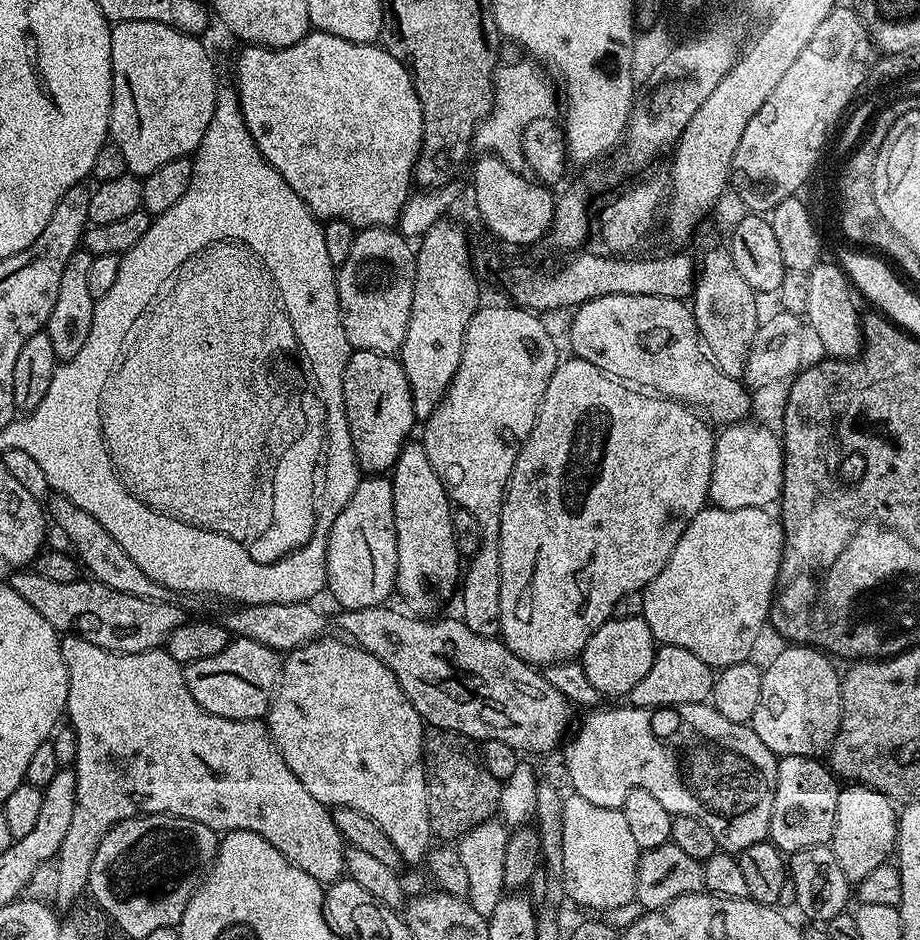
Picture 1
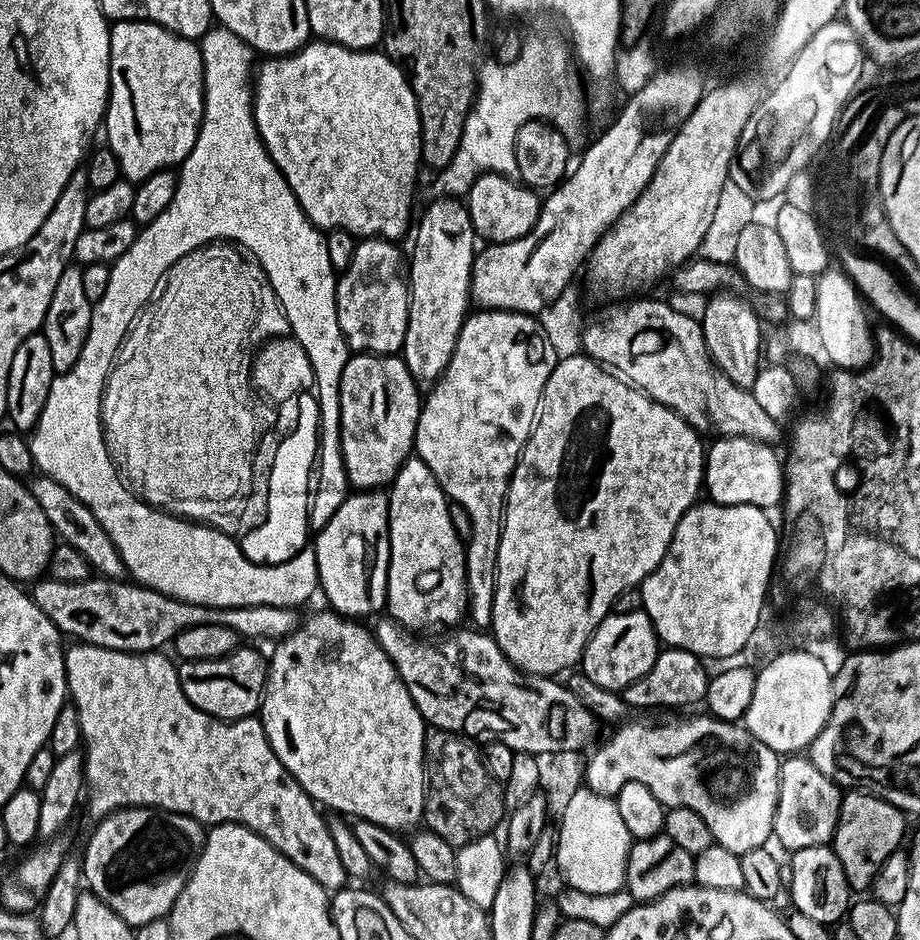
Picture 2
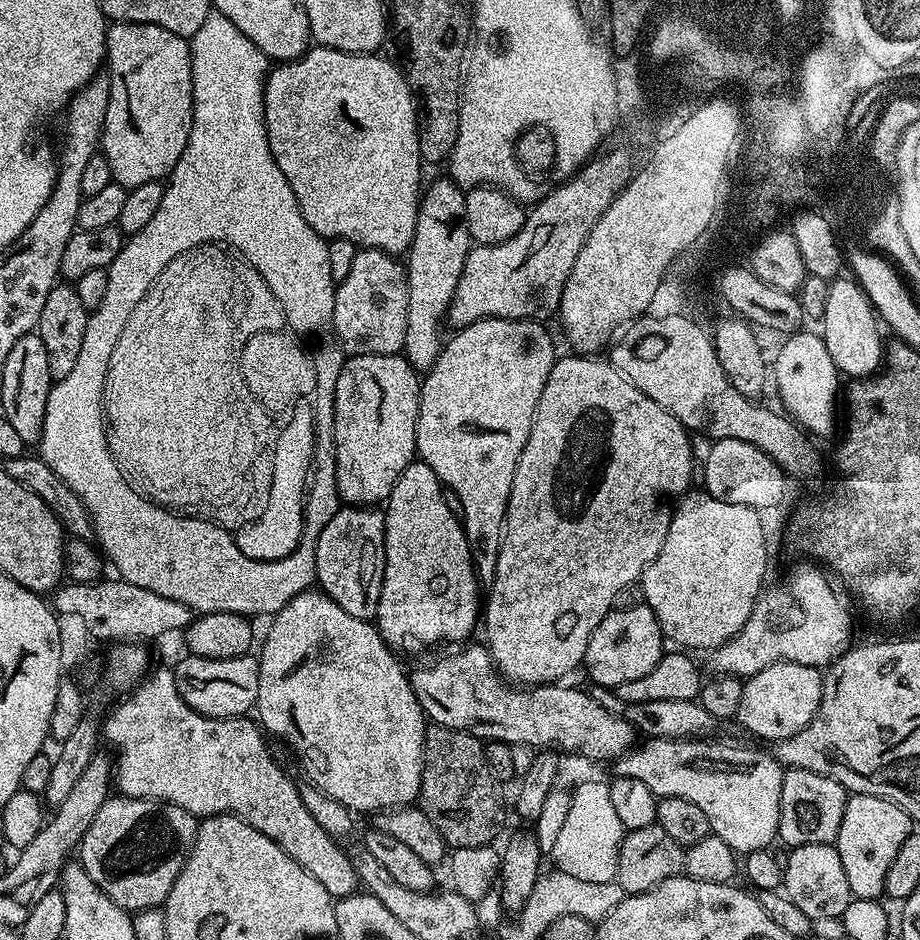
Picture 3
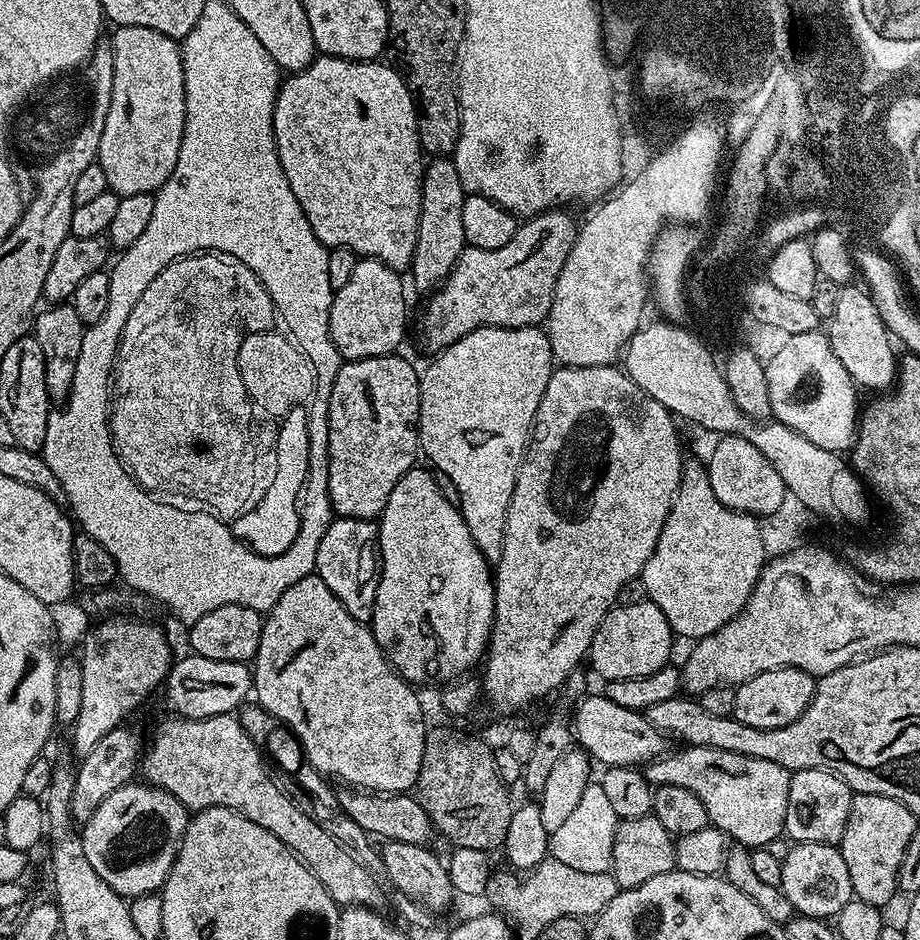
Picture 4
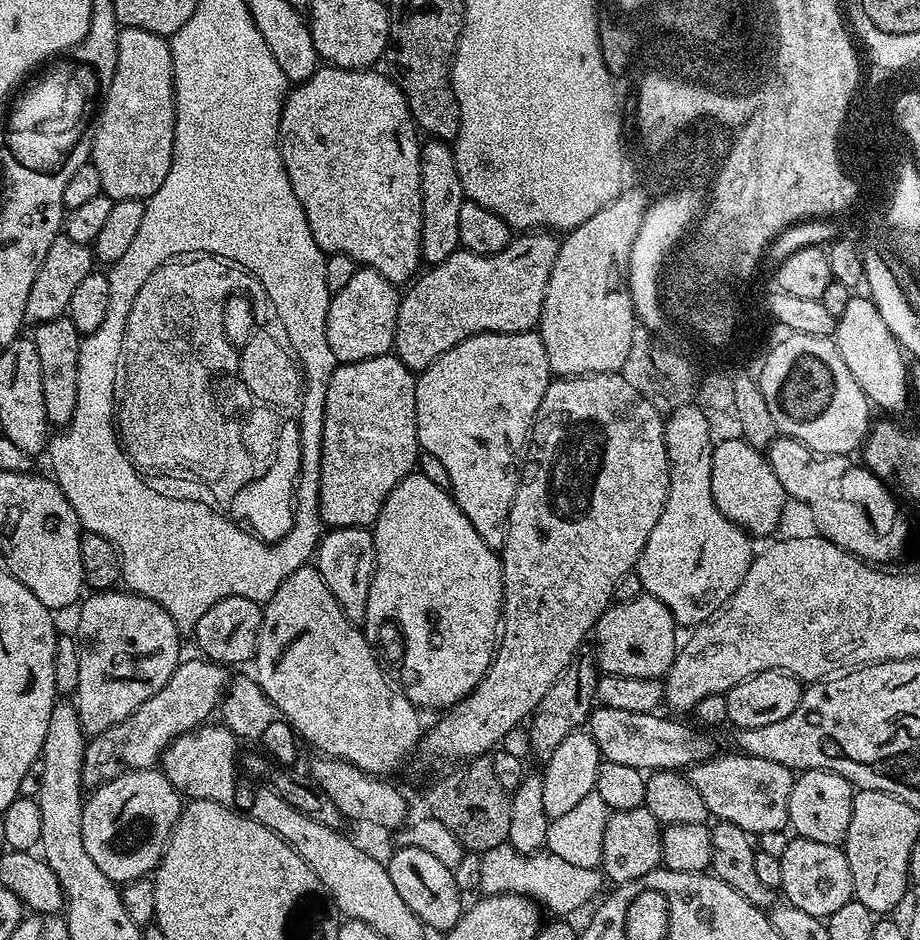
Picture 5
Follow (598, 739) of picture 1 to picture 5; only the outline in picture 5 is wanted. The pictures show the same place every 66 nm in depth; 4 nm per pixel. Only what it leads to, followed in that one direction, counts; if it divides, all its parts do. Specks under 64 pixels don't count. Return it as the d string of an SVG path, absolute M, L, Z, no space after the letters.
M716 754L712 759L692 766L690 779L694 790L702 794L702 802L706 802L709 813L717 821L734 823L749 834L784 832L789 827L793 769L766 758L735 755Z

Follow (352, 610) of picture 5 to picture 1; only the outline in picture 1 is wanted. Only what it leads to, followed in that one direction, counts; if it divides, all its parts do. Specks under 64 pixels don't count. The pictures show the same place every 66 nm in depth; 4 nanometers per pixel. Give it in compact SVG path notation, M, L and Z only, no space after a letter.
M368 474L358 482L350 502L334 518L326 546L327 591L344 610L379 608L396 587L398 542L394 518L394 490L384 474Z

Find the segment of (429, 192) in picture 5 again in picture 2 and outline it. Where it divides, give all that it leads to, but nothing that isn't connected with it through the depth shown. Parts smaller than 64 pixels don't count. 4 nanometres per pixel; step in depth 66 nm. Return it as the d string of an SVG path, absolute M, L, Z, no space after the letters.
M456 198L433 201L415 221L412 256L410 252L406 264L408 325L402 358L420 386L435 384L454 354L458 334L470 315L472 263L478 251L478 237L467 203Z

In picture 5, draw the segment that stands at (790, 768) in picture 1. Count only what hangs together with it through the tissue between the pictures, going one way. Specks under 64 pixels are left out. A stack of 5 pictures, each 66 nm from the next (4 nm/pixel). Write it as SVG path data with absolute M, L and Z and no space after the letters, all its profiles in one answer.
M821 768L801 771L792 781L788 823L796 836L810 838L814 842L843 845L850 830L854 785L846 778Z

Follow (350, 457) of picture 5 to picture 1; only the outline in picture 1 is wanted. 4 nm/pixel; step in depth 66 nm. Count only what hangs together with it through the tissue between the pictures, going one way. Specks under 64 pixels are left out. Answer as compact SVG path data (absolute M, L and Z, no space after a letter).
M353 351L346 366L344 397L346 422L350 422L350 439L354 441L361 473L387 473L395 466L404 445L409 443L412 424L417 423L404 367L395 355Z

